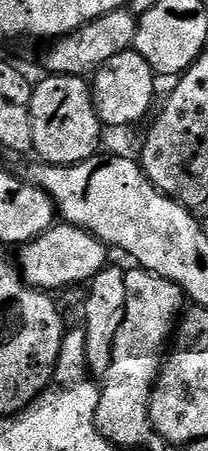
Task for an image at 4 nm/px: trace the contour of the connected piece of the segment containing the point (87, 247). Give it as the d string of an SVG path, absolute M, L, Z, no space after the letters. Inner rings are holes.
M57 223L38 239L29 241L18 253L18 268L24 282L33 289L63 291L91 282L109 264L109 246L94 235L67 223ZM20 253L20 257L19 257Z

